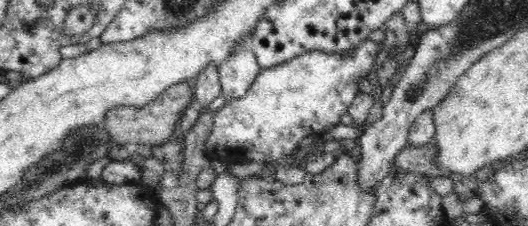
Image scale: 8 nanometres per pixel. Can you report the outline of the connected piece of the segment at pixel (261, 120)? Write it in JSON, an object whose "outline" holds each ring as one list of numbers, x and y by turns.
{"outline":[[367,38,351,52,312,50,273,68,261,69,247,94,229,100,215,112,205,148,211,157,229,164,245,161,269,164,299,149,303,139,324,136,348,112,360,92,357,80,367,77,376,66,375,59,381,50,385,50,383,44]]}

